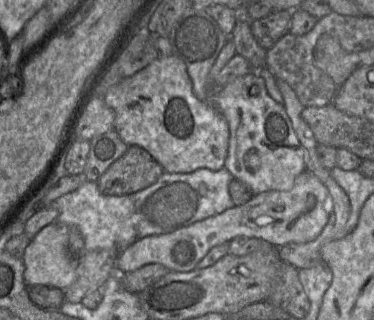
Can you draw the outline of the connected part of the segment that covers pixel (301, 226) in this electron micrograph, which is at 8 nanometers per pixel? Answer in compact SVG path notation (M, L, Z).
M305 170L289 190L272 190L254 195L247 203L195 222L168 234L144 237L120 253L115 266L133 272L144 265L159 263L170 271L190 272L215 246L237 237L260 238L275 247L307 243L316 239L329 219L330 194L324 184Z

